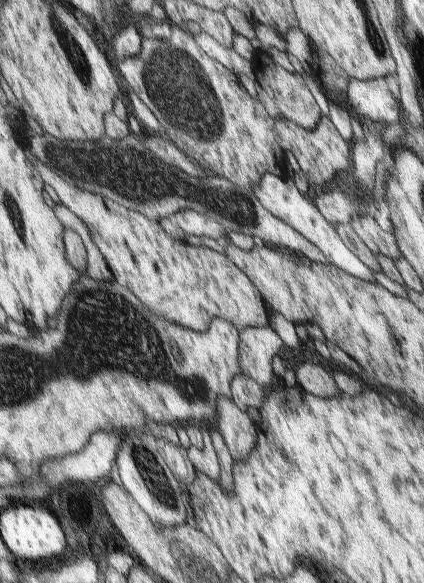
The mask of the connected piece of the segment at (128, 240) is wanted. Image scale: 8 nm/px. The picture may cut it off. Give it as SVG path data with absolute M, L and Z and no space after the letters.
M41 165L40 173L58 192L64 205L88 225L115 280L134 290L153 312L197 332L211 330L215 318L235 323L239 330L270 324L261 293L229 255L206 245L191 246L183 239L173 238L163 228L162 221L129 210L101 194L77 188L47 165Z

